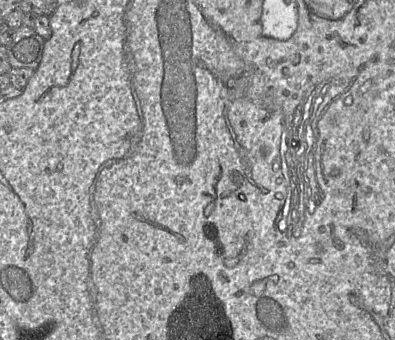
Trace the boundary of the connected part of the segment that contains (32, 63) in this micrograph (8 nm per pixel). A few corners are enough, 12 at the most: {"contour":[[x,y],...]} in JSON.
{"contour":[[22,25],[6,47],[10,66],[36,70],[44,38]]}

